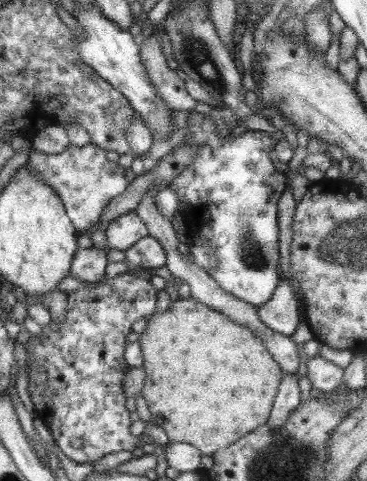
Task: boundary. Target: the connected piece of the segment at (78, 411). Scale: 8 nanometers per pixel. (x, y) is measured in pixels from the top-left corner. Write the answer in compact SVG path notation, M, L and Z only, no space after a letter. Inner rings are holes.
M124 272L118 274L114 278L108 278L106 282L93 286L92 288L82 288L80 290L75 290L72 294L67 295L67 307L66 316L64 318L64 324L58 326L54 322L50 321L48 326L42 326L42 332L38 336L30 335L27 342L26 354L30 354L30 372L27 373L28 386L27 391L31 402L33 403L33 411L36 417L40 418L44 425L49 429L52 439L56 445L61 449L62 453L70 459L70 461L75 461L76 463L93 463L93 461L98 461L101 457L104 457L107 453L116 453L116 451L134 451L136 445L136 437L132 437L128 433L128 427L130 427L130 419L128 419L128 409L126 408L127 400L122 393L121 381L124 372L130 368L125 364L123 359L124 344L126 335L131 332L130 326L134 321L138 319L144 319L144 317L149 317L154 313L156 309L156 288L152 287L148 280L142 279L142 276L135 276L132 273ZM72 439L80 439L80 447L72 447Z

